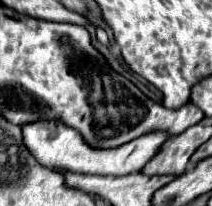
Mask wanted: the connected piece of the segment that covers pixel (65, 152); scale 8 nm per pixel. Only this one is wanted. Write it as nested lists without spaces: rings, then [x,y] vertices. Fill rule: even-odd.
[[[38,121],[22,125],[22,131],[26,147],[38,159],[40,165],[62,167],[74,173],[88,173],[88,175],[126,175],[140,171],[158,153],[160,145],[168,139],[166,133],[148,133],[116,149],[92,149],[90,145],[84,143],[82,135],[78,135],[76,129],[70,129],[58,121]]]

